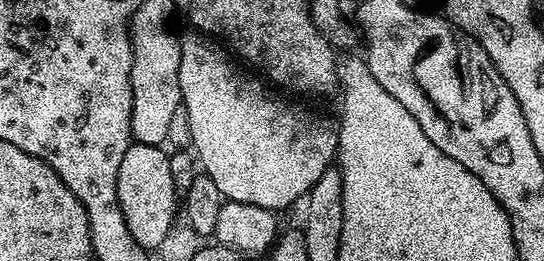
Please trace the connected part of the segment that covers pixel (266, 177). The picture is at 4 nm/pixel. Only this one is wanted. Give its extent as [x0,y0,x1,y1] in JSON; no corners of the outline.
[178,31,337,210]

